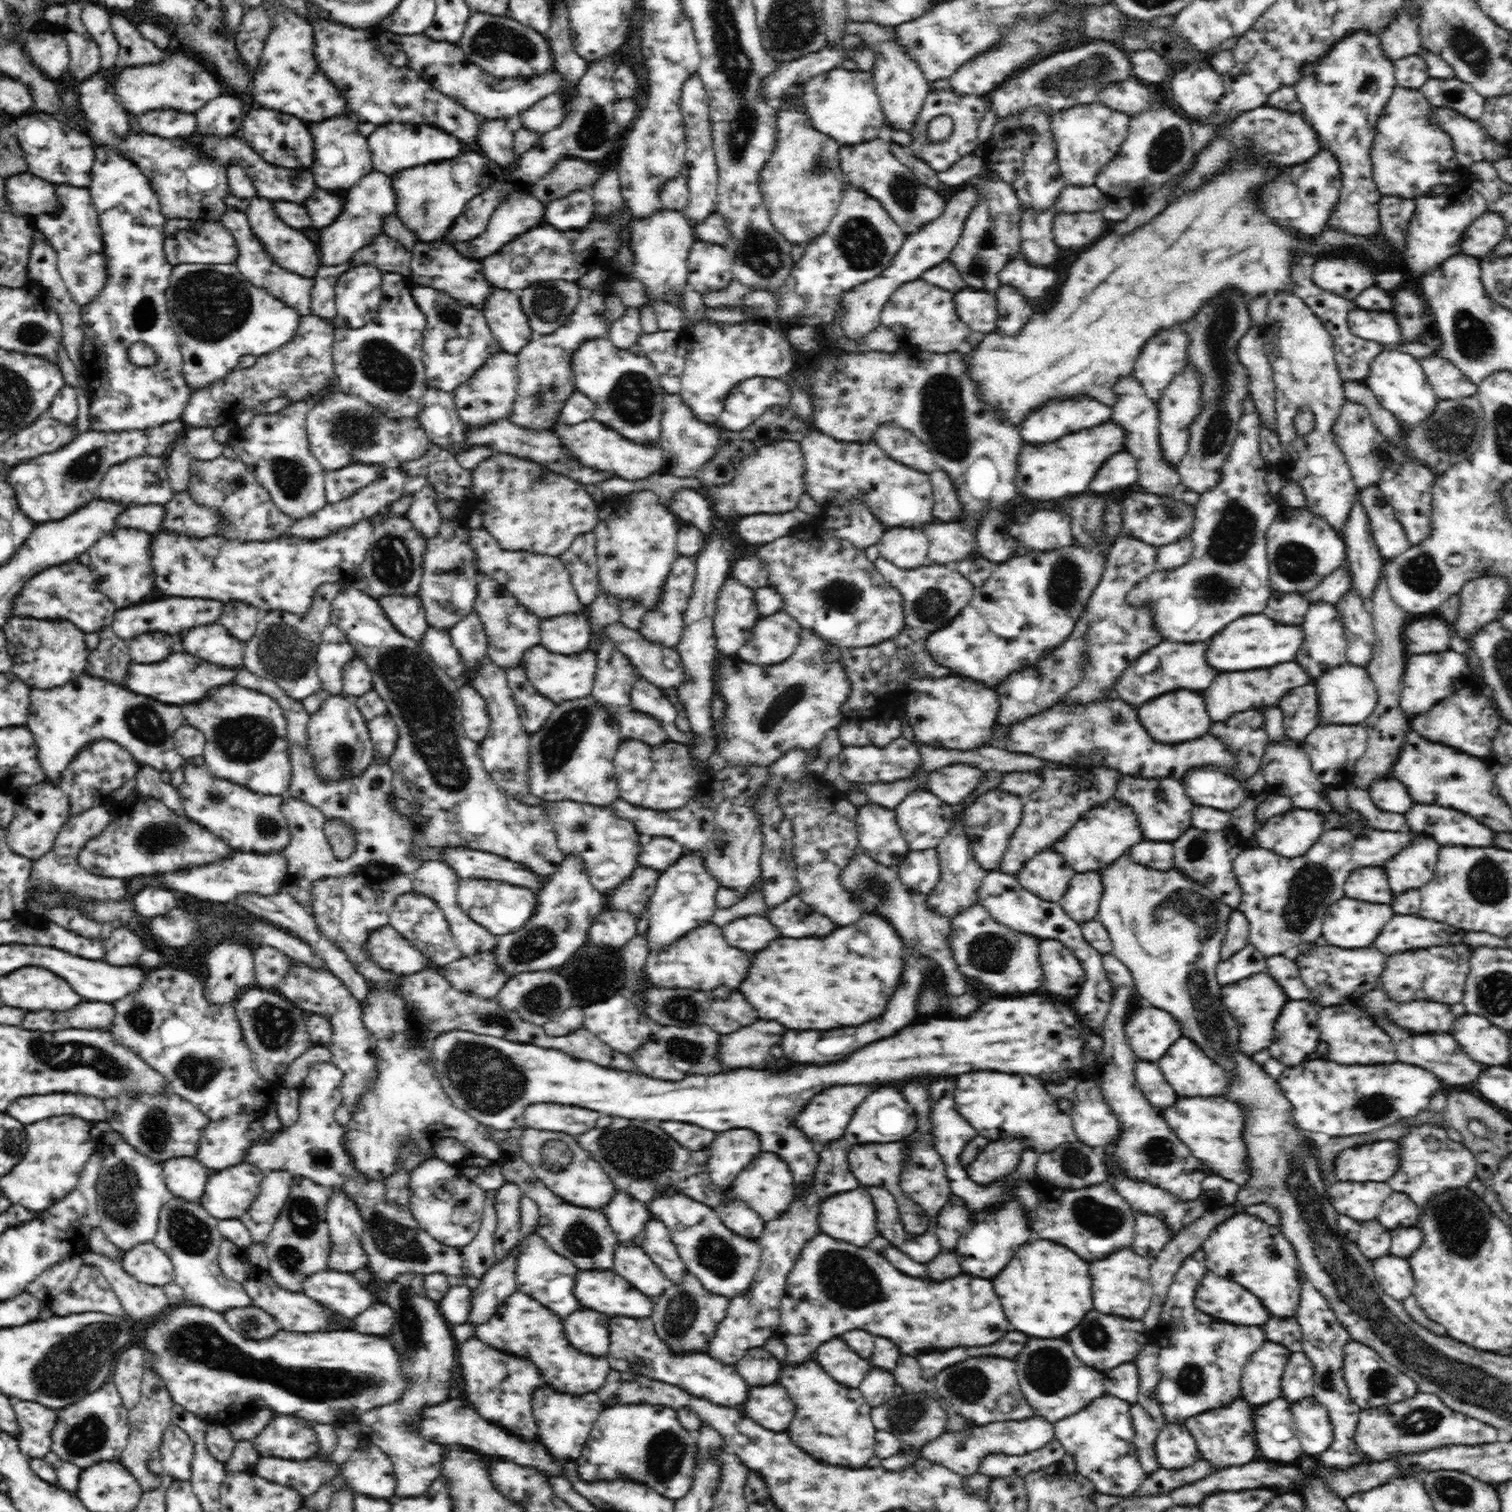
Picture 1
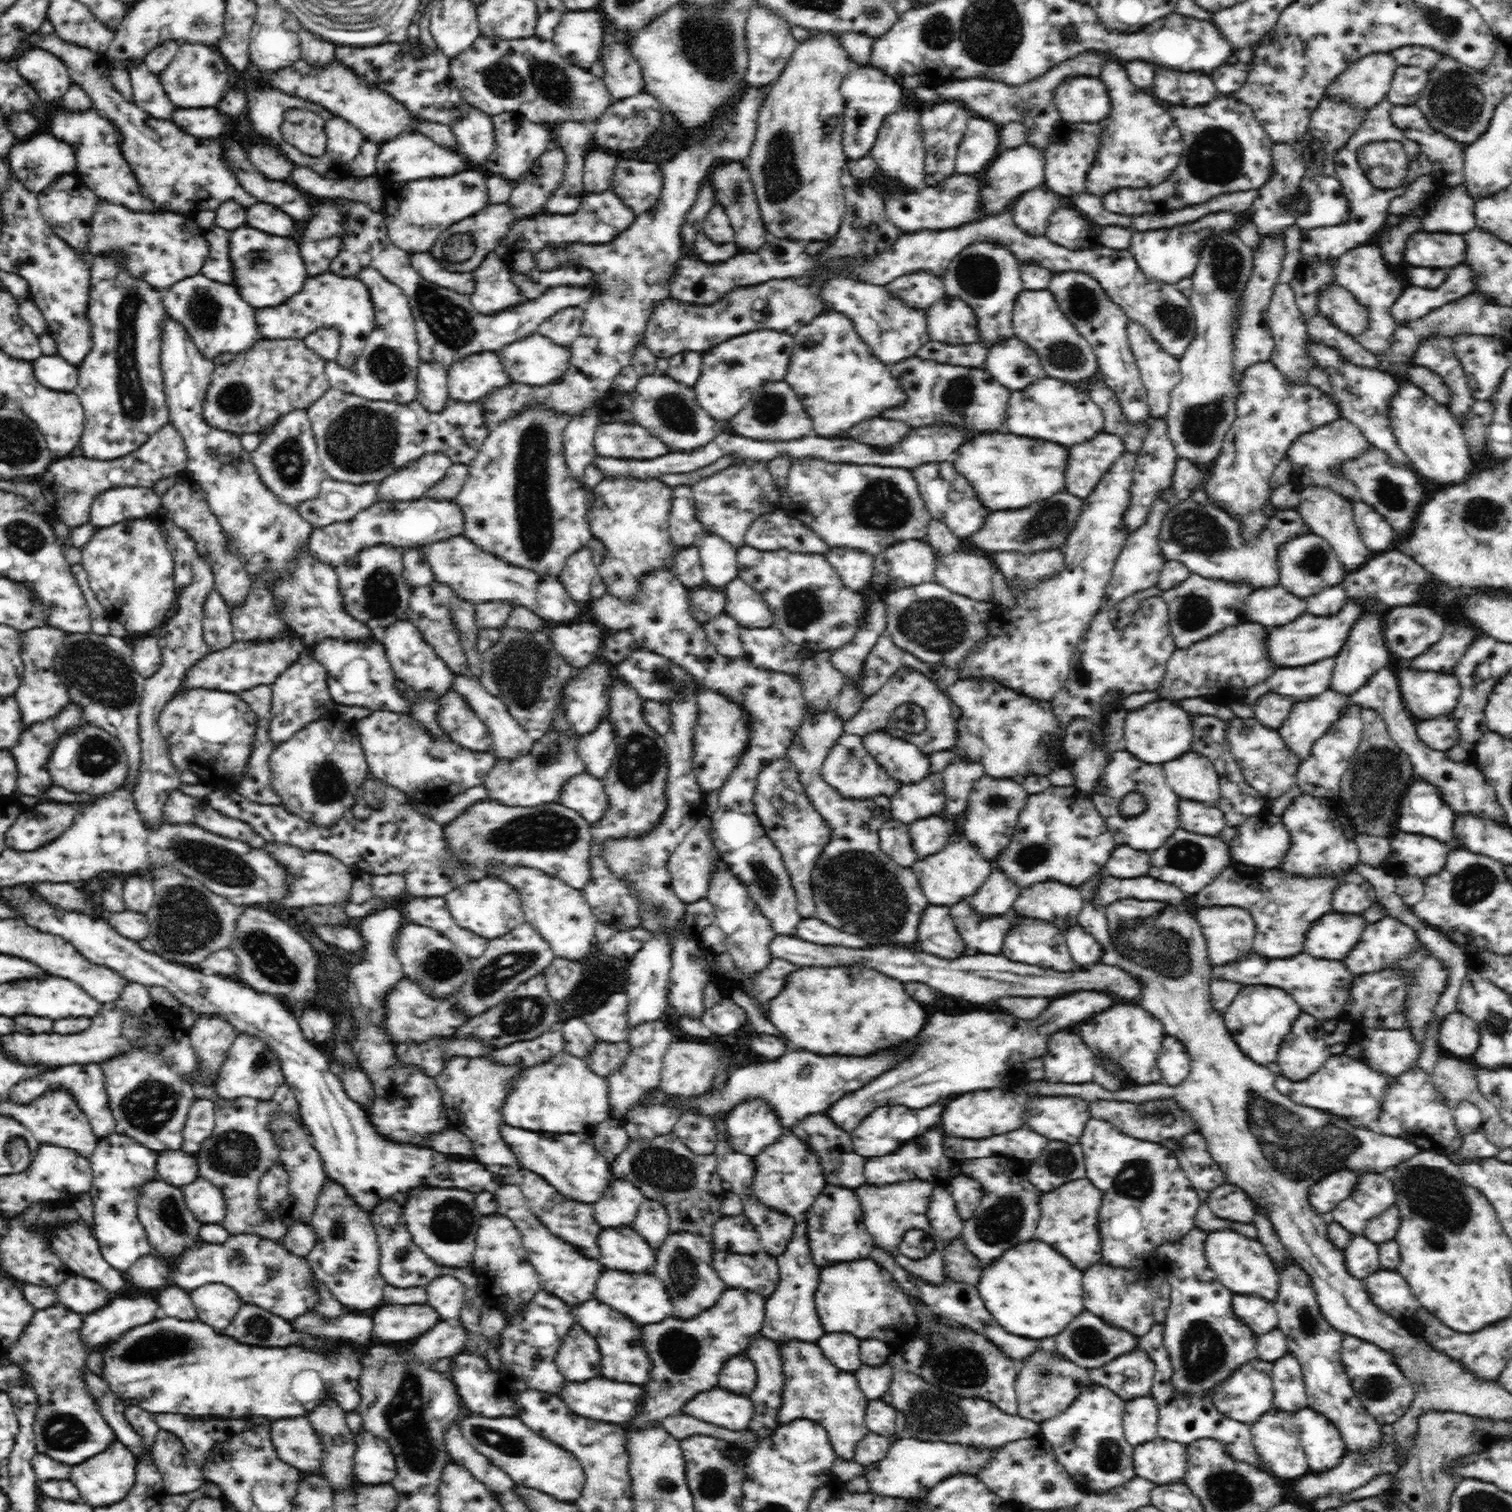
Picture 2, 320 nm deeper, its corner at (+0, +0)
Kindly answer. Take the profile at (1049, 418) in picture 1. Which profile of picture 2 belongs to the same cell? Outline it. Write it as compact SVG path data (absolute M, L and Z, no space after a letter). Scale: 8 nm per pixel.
M1052 378L1038 380L1022 392L1011 394L1007 414L1005 431L1067 448L1093 440L1104 431L1102 410L1090 396L1071 384Z

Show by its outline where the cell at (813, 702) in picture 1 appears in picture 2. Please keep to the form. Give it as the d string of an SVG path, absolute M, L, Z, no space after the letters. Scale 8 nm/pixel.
M701 688L697 694L698 724L692 738L692 769L695 770L696 783L704 794L718 791L736 768L740 754L748 746L748 713L728 697L716 691Z

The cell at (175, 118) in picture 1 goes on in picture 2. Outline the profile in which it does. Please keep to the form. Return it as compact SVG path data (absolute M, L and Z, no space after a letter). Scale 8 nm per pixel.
M143 64L129 65L130 85L132 85L132 100L136 106L154 118L168 119L176 109L161 86L157 75L152 74Z

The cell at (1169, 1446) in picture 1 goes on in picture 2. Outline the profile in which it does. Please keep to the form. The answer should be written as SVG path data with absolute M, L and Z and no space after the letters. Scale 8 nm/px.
M1156 1437L1134 1446L1134 1476L1158 1485L1178 1483L1187 1470L1187 1448L1182 1443Z

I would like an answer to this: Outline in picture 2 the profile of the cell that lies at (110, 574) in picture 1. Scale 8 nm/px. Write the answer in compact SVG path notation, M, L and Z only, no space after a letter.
M149 518L130 519L101 528L82 548L81 566L87 572L89 586L95 592L100 604L105 608L111 622L120 623L129 635L148 634L157 630L174 613L178 598L178 588L173 577L175 564L168 550L160 527Z

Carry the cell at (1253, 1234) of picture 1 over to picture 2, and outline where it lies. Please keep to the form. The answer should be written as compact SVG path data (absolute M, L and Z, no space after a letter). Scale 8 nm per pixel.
M1232 1229L1212 1231L1207 1233L1204 1240L1204 1256L1209 1269L1216 1273L1216 1278L1233 1293L1252 1294L1270 1301L1276 1298L1279 1274L1276 1273L1275 1263L1260 1241L1244 1237Z

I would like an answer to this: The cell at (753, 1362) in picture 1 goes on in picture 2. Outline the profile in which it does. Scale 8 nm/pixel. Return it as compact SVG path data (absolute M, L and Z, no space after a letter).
M741 1354L724 1364L723 1370L720 1370L717 1387L734 1394L748 1396L756 1384L754 1363L748 1359L748 1356Z

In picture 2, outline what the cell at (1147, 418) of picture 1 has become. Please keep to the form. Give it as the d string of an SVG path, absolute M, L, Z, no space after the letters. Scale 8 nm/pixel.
M1084 272L1057 273L1052 277L1048 290L1054 295L1060 310L1067 315L1080 335L1092 345L1093 353L1100 364L1101 379L1118 398L1124 417L1132 423L1152 420L1146 404L1147 392L1142 385L1141 375L1128 342L1127 327L1130 318L1122 307L1107 295L1098 281Z

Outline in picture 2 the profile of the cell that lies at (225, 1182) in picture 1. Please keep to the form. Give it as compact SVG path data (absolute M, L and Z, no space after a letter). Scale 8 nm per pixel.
M202 1177L178 1188L184 1195L186 1207L202 1224L216 1224L224 1219L226 1203L223 1190Z

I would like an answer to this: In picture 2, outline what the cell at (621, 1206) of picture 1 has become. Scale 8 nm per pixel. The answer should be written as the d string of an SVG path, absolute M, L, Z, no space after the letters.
M610 1182L608 1190L604 1190L604 1198L591 1205L600 1226L618 1228L632 1224L644 1199L644 1194L632 1182Z

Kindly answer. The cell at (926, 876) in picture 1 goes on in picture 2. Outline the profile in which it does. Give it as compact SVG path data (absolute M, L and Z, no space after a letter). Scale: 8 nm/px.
M958 833L953 836L947 846L944 846L942 851L924 860L916 861L911 870L915 872L920 889L926 895L929 905L951 908L958 902L964 902L966 898L976 894L976 891L992 874L994 866L991 861L981 857L973 844Z

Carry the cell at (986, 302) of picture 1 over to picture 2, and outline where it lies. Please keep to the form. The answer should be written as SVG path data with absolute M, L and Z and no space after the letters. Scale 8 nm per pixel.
M946 294L924 311L928 340L948 345L972 344L978 340L976 316L964 299Z

